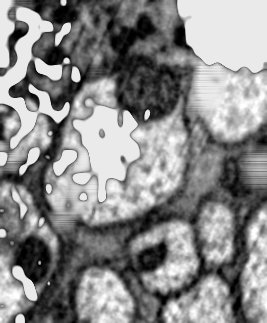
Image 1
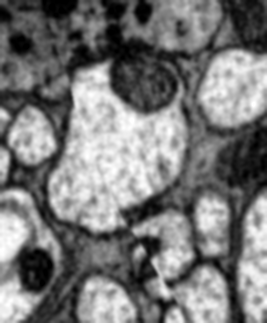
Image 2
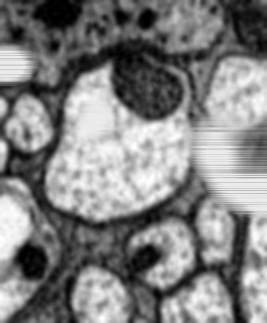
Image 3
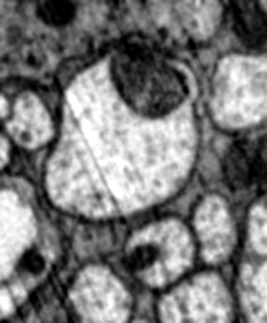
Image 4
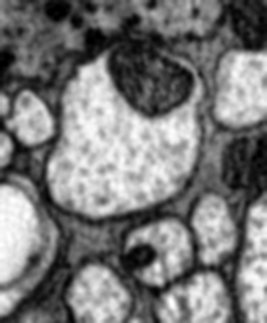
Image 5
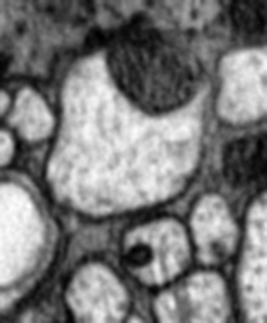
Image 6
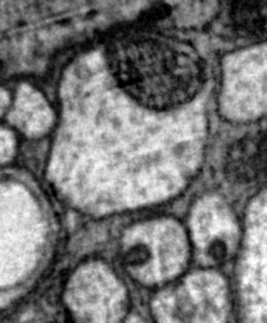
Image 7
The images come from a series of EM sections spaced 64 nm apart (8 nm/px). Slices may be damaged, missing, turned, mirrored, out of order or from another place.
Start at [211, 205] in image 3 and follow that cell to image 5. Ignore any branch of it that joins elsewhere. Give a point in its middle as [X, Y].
[218, 235]

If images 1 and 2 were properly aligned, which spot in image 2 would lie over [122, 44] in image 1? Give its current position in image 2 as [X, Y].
[119, 35]

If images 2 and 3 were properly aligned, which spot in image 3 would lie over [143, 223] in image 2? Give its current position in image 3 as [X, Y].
[146, 232]

